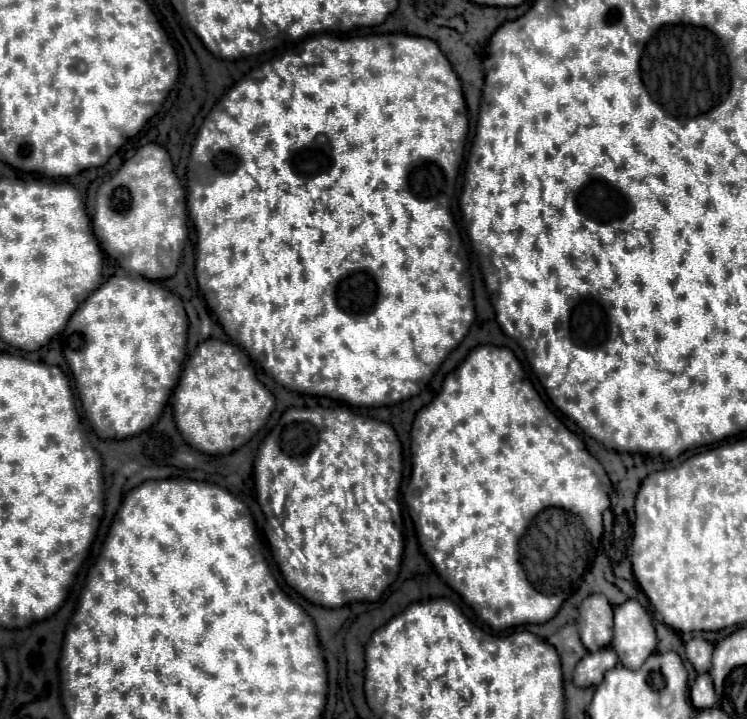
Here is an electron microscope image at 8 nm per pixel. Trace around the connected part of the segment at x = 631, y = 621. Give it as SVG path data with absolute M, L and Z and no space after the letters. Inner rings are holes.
M626 600L614 608L612 648L620 662L630 670L638 670L656 650L656 630L640 602Z

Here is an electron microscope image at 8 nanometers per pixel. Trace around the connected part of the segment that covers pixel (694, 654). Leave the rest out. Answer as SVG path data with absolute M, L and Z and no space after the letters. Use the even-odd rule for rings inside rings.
M692 638L686 642L686 658L696 668L698 674L704 674L710 670L710 658L712 658L712 644L704 638Z

